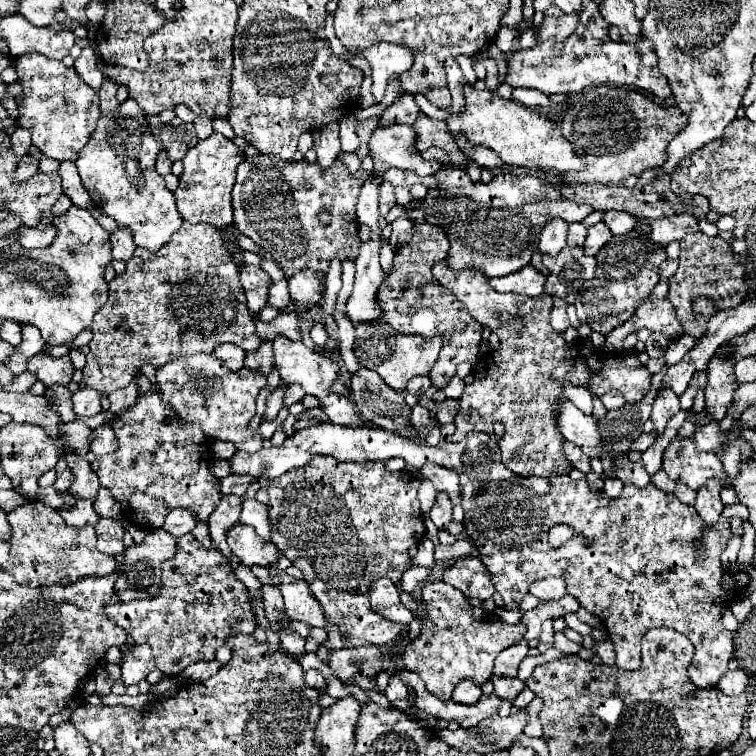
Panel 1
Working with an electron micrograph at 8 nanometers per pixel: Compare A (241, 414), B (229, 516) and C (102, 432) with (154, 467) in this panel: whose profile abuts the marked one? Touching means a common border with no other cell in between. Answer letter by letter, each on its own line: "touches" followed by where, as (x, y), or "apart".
A: touches (177, 414)
B: touches (214, 508)
C: touches (116, 441)

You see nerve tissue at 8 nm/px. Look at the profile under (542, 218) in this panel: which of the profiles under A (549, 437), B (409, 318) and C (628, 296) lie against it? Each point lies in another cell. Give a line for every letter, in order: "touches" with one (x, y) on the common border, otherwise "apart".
A: touches (475, 268)
B: touches (444, 233)
C: apart

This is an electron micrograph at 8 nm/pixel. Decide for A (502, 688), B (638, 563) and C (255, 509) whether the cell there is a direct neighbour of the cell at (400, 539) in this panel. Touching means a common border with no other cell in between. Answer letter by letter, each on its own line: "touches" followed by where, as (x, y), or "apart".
A: apart
B: touches (334, 459)
C: touches (270, 523)

